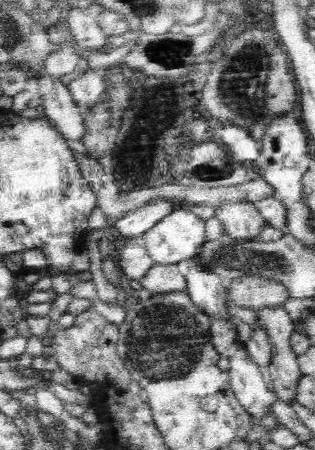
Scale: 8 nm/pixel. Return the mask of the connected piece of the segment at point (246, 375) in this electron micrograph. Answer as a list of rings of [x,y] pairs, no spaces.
[[[237,342],[227,356],[230,364],[227,374],[234,395],[250,411],[254,422],[260,424],[262,417],[270,415],[269,406],[275,402],[276,393],[265,386],[262,367],[250,357],[244,343]]]

